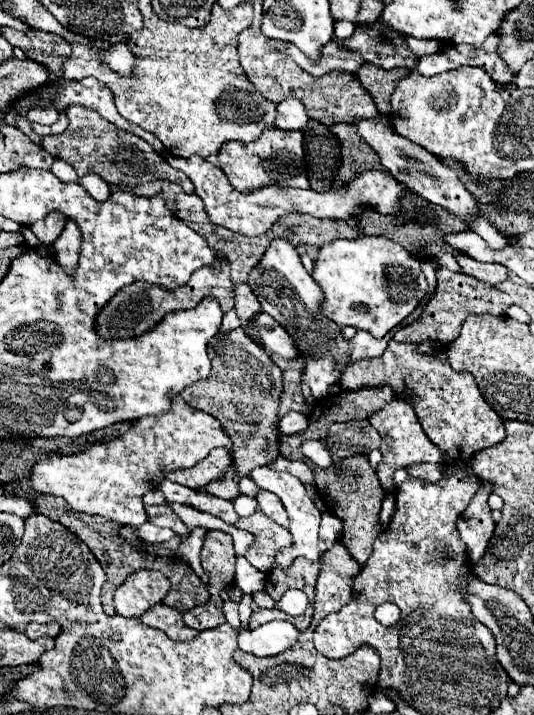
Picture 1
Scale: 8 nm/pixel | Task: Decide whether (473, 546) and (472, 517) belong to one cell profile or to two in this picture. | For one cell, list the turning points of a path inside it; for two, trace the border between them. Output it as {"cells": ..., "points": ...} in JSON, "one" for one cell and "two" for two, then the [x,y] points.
{"cells":"one","points":[[479,531]]}

